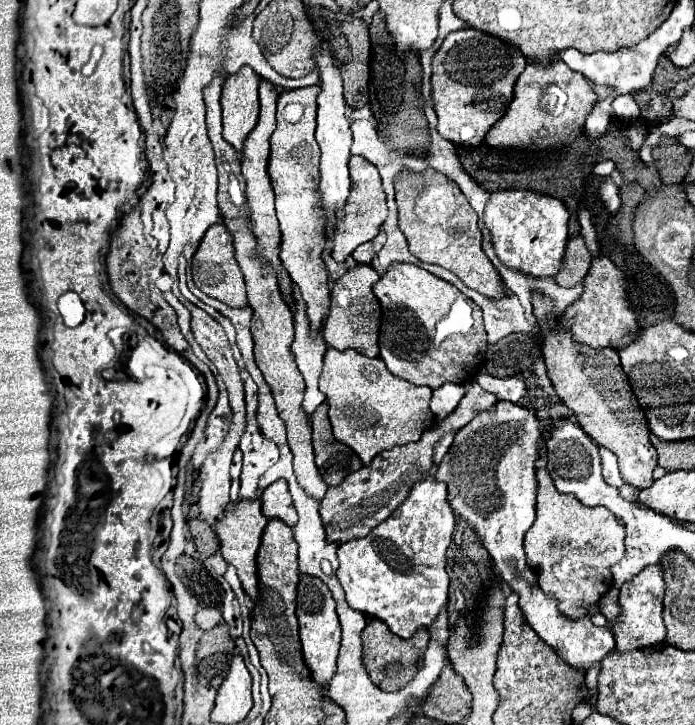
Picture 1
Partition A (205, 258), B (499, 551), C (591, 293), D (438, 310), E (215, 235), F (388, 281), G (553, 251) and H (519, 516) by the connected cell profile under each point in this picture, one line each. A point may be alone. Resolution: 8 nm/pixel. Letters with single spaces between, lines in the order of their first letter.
A E
B H
C
D F
G

